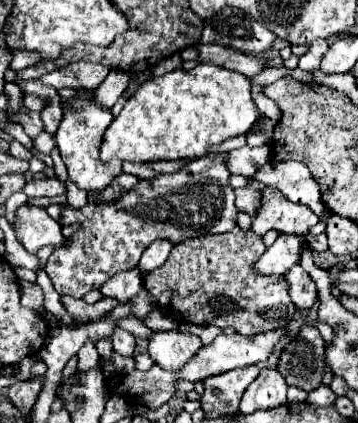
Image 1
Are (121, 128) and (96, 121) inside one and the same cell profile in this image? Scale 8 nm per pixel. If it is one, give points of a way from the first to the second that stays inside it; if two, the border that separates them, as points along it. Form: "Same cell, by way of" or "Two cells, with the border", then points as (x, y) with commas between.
Two cells, with the border (114, 118), (103, 136), (100, 147), (100, 159), (102, 161), (112, 159), (122, 161)

